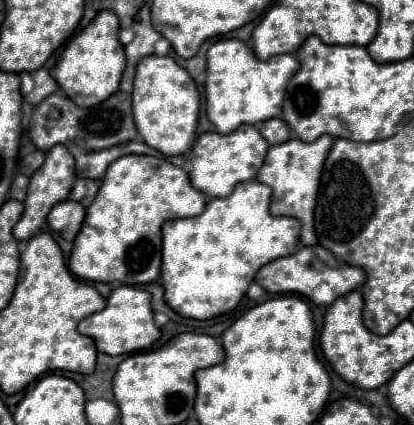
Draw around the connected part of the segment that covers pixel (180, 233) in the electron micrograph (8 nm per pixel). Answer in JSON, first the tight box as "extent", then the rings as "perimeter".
{"extent":[161,181,299,319],"perimeter":[[[243,181],[239,183],[229,197],[213,199],[207,209],[191,219],[173,219],[163,223],[163,269],[161,281],[165,287],[165,303],[183,317],[191,319],[211,319],[223,313],[233,311],[241,297],[247,293],[249,283],[255,273],[279,259],[293,255],[299,243],[299,219],[295,217],[273,217],[269,213],[271,187],[259,181]]]}

